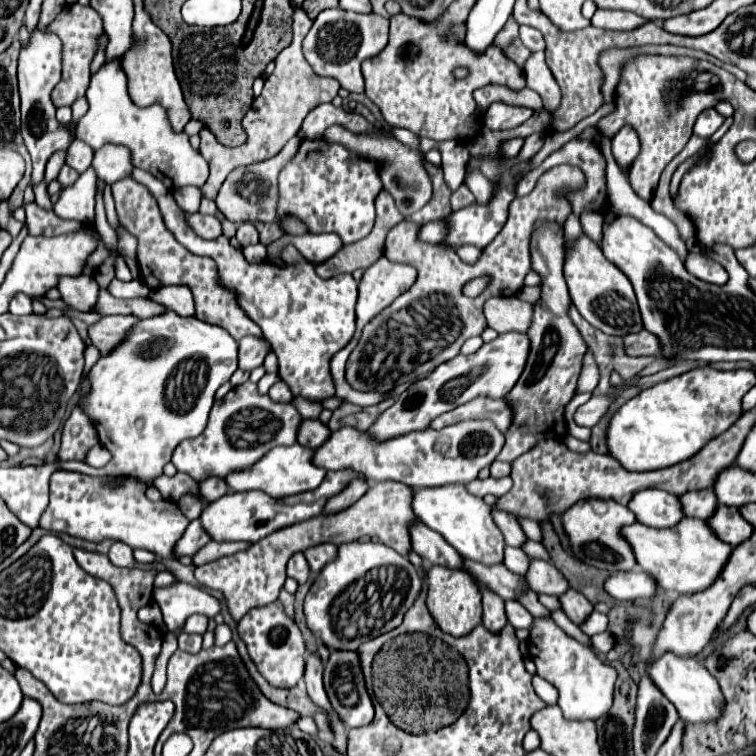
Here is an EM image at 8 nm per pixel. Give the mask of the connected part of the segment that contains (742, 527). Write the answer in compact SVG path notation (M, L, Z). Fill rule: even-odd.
M719 506L717 516L709 520L709 526L715 530L719 538L723 538L723 542L731 546L749 540L755 532L755 528L741 516L741 512L733 510L731 506Z

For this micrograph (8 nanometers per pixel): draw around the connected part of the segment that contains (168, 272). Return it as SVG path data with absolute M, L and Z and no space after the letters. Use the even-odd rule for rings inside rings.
M123 178L113 184L113 196L115 196L115 208L119 222L139 240L137 248L137 260L141 268L141 280L149 284L153 290L169 284L187 284L195 298L195 316L225 328L235 340L241 340L243 336L255 336L263 338L261 328L237 306L233 292L219 286L217 282L217 266L215 260L209 256L197 256L189 252L183 244L177 242L171 230L167 230L163 214L157 206L155 196L133 178Z

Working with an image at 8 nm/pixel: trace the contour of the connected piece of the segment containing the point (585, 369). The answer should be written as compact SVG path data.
M587 348L585 356L583 356L579 382L577 382L577 392L593 392L597 384L599 384L599 368L593 358L593 352Z

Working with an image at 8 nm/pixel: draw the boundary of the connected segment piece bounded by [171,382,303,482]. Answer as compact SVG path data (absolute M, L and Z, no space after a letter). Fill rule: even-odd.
M245 382L229 390L221 400L215 400L203 434L183 440L175 448L171 462L179 472L187 472L199 482L209 476L225 478L231 472L241 472L253 466L273 446L295 444L301 422L303 418L291 404L273 402L269 396L261 396L253 382Z

